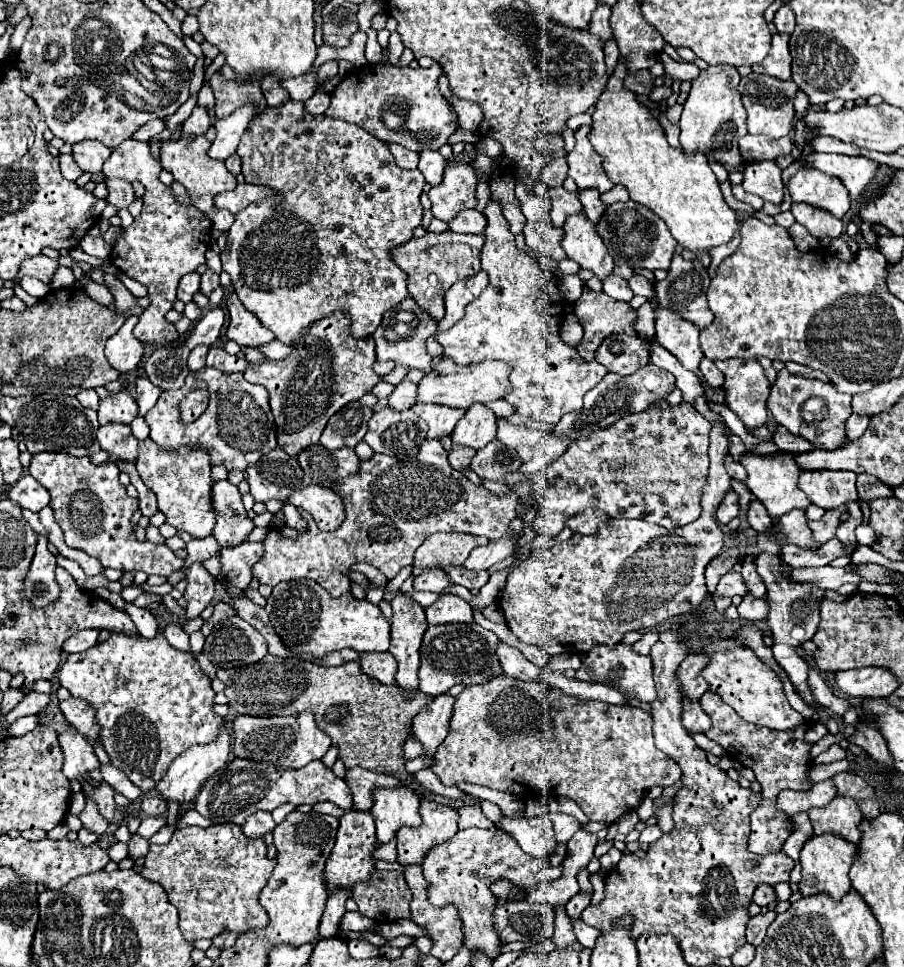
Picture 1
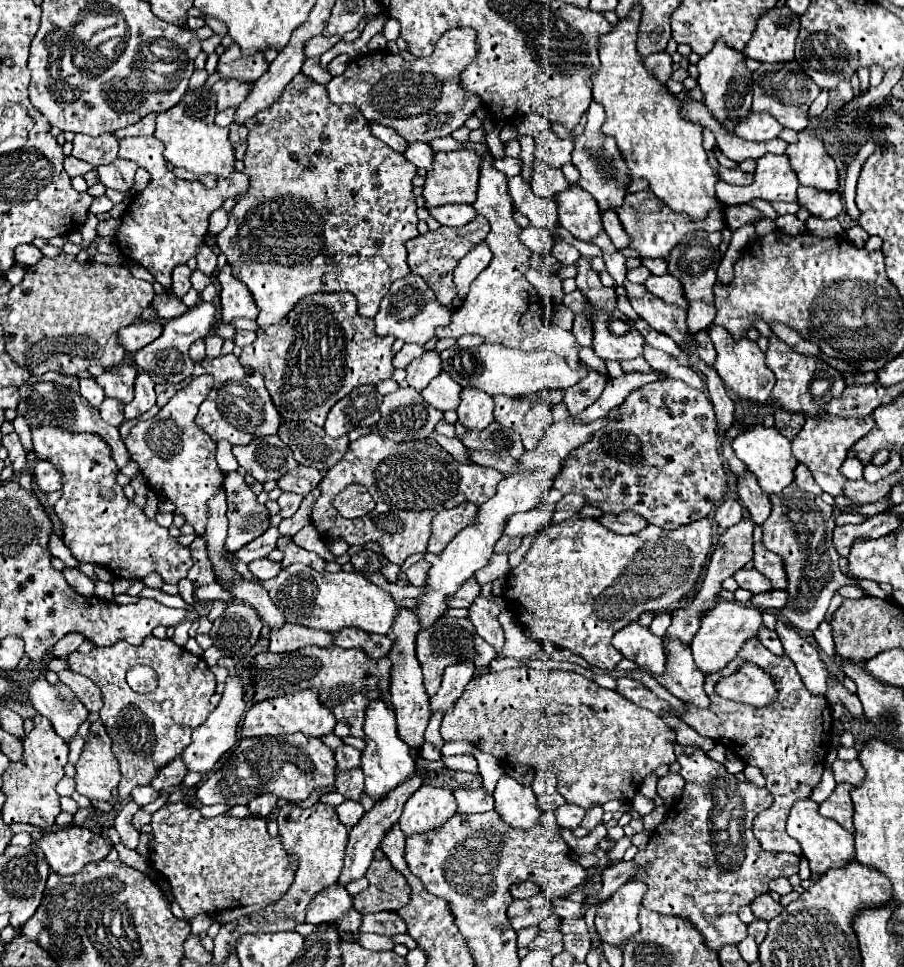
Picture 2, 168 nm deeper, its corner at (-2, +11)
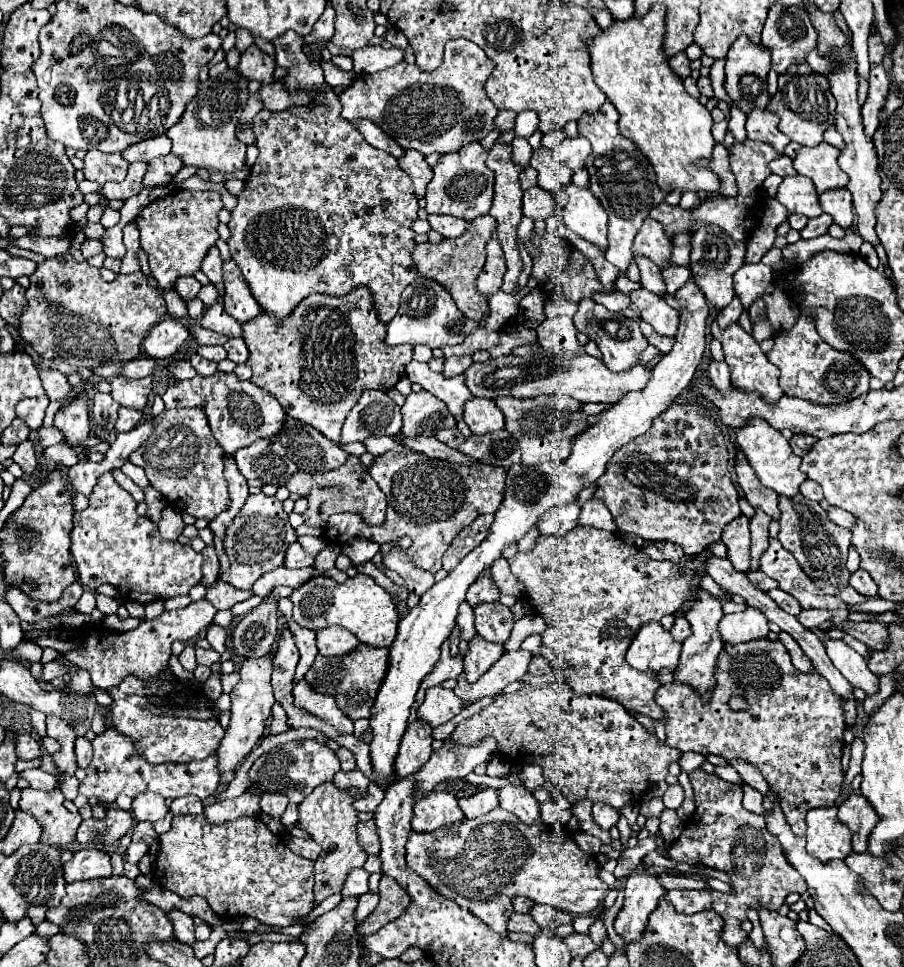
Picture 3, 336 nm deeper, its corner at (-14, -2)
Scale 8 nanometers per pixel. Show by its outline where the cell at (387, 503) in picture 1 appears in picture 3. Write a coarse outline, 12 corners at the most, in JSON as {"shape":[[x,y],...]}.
{"shape":[[389,451],[369,475],[385,523],[333,515],[329,543],[407,535],[429,573],[503,501],[505,469]]}

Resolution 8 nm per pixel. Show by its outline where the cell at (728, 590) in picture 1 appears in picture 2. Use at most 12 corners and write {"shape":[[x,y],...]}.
{"shape":[[757,570],[735,572],[739,588],[753,594],[773,590]]}

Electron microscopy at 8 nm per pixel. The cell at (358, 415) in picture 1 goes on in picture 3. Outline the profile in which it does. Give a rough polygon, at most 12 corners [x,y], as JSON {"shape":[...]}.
{"shape":[[363,391],[339,443],[397,435],[401,411],[385,391]]}

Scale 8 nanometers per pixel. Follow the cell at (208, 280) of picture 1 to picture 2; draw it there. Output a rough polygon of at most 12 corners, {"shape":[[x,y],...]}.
{"shape":[[201,246],[197,268],[205,276],[217,270],[217,256],[209,246]]}

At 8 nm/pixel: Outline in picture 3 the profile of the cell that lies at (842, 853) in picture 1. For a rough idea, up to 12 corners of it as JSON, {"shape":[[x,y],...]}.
{"shape":[[838,807],[809,809],[807,853],[819,861],[851,855]]}

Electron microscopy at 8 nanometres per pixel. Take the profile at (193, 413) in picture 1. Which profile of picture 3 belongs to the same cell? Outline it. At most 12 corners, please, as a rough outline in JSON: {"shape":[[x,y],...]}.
{"shape":[[165,409],[129,461],[179,511],[229,509],[203,411]]}

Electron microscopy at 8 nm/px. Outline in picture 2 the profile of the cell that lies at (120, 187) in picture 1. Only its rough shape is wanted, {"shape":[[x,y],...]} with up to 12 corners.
{"shape":[[115,158],[99,166],[99,182],[117,192],[133,186],[135,162]]}

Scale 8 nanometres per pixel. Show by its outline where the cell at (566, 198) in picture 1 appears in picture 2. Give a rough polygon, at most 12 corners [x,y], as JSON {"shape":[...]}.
{"shape":[[535,160],[531,188],[553,200],[569,182],[561,170]]}

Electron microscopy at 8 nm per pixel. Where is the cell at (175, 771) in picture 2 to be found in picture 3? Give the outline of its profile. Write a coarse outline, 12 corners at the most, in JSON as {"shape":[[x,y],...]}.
{"shape":[[107,729],[79,793],[105,805],[121,793],[205,799],[219,783],[217,753],[151,765],[127,735]]}

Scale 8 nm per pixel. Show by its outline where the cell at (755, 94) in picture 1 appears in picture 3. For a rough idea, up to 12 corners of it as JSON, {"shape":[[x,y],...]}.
{"shape":[[809,63],[779,75],[767,109],[779,131],[817,147],[835,123],[829,81]]}

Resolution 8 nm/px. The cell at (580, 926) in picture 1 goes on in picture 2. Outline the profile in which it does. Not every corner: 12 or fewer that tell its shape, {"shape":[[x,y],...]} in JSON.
{"shape":[[551,898],[553,914],[565,920],[581,918],[587,902]]}

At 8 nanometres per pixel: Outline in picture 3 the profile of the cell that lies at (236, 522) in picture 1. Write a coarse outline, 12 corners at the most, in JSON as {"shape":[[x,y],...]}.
{"shape":[[249,495],[229,523],[219,579],[241,591],[297,541],[283,503]]}

